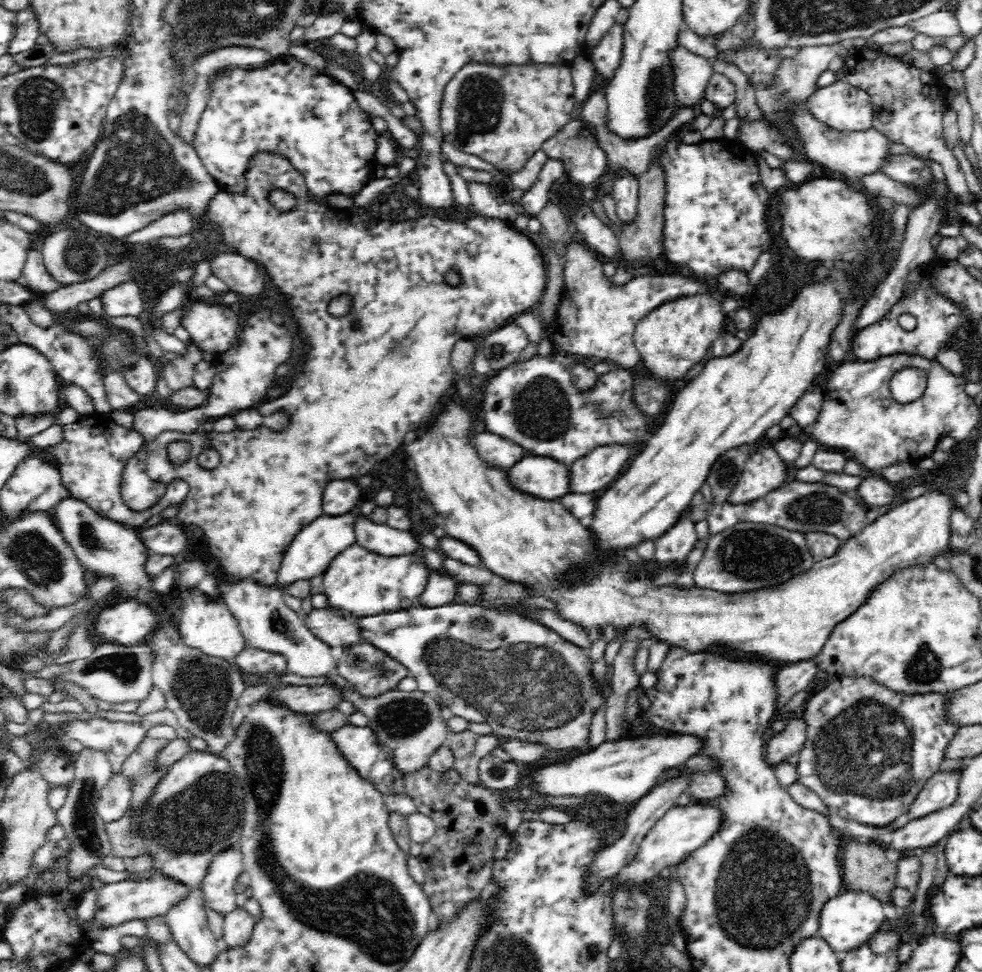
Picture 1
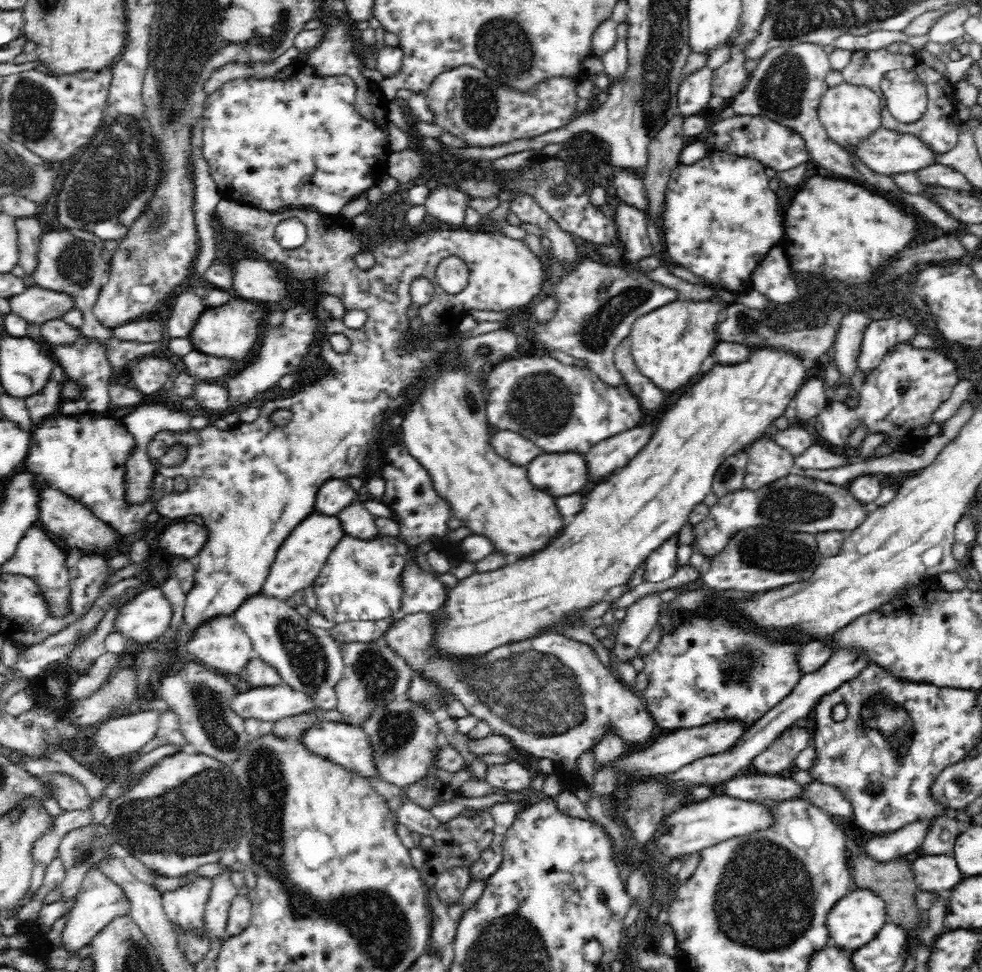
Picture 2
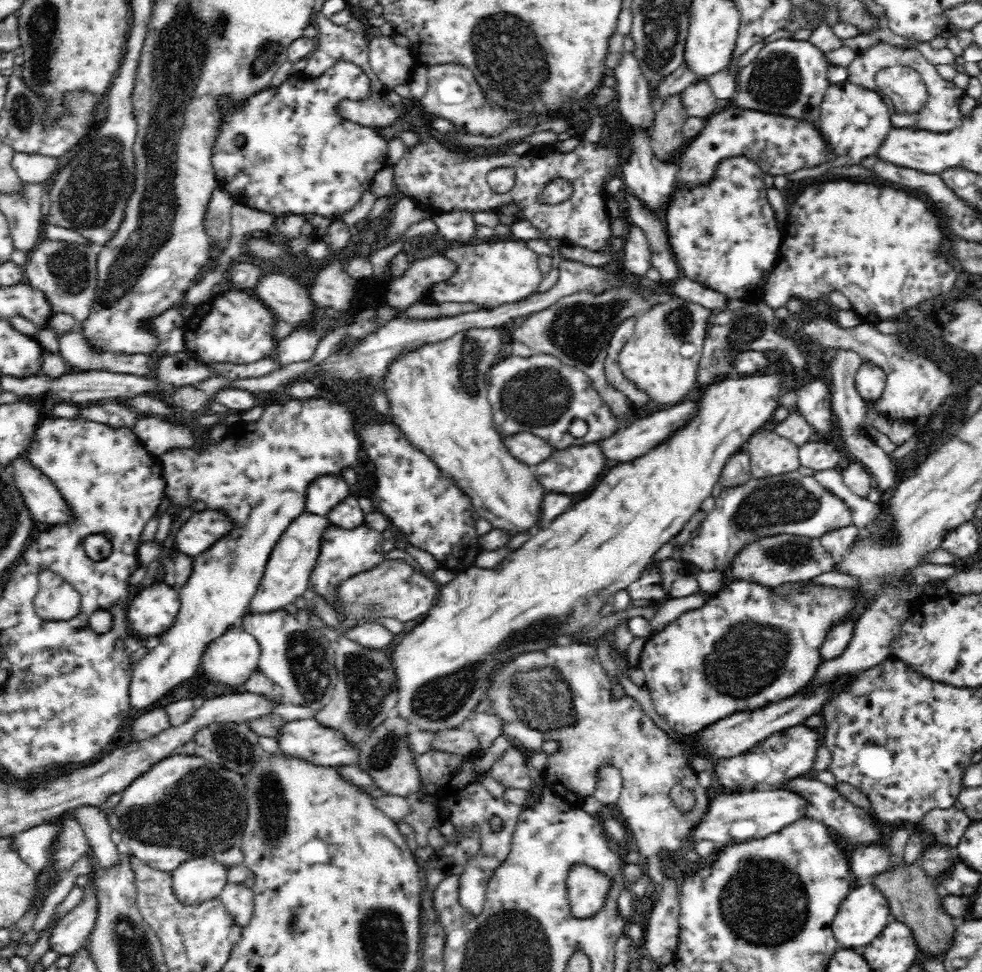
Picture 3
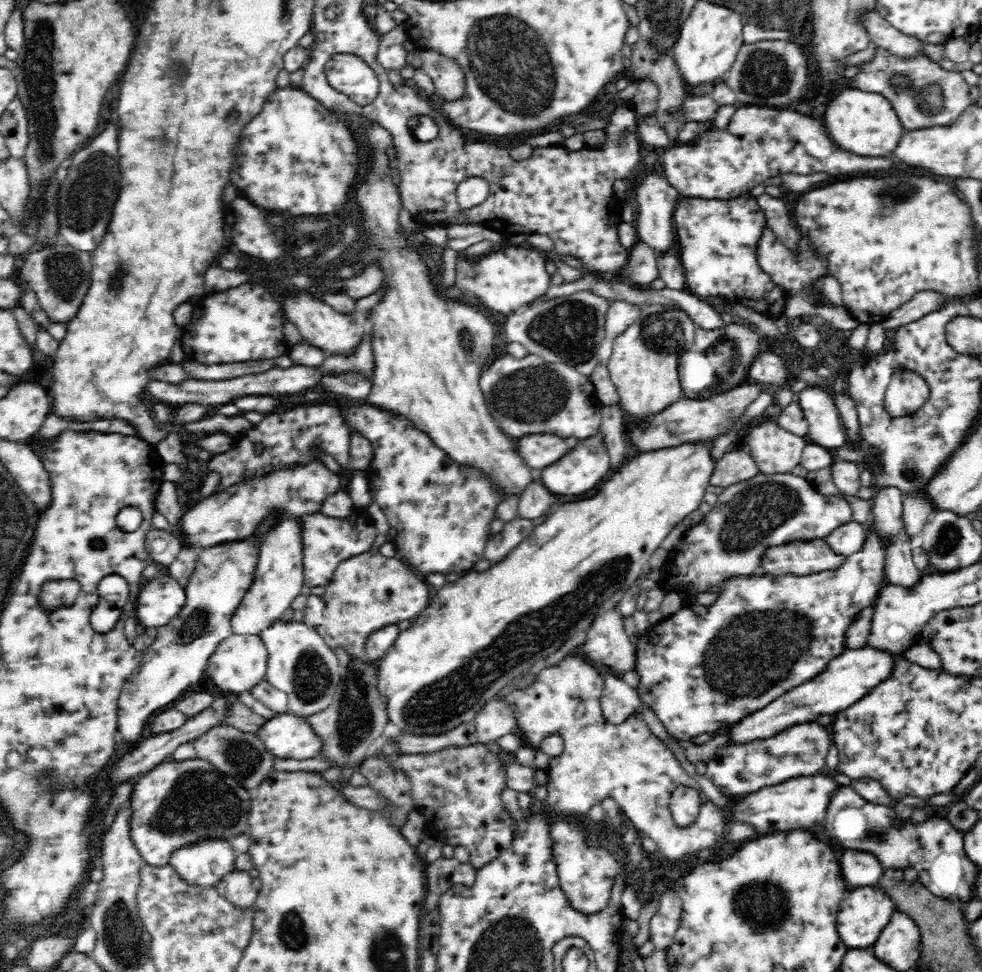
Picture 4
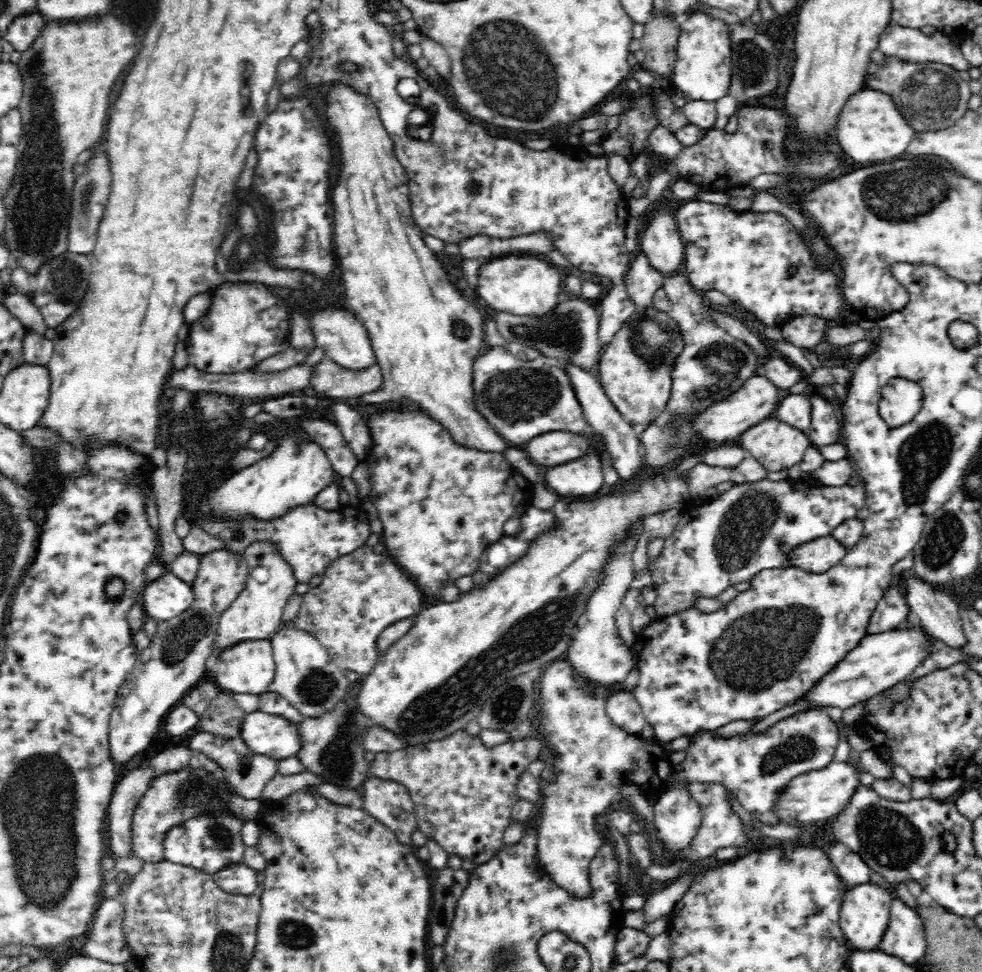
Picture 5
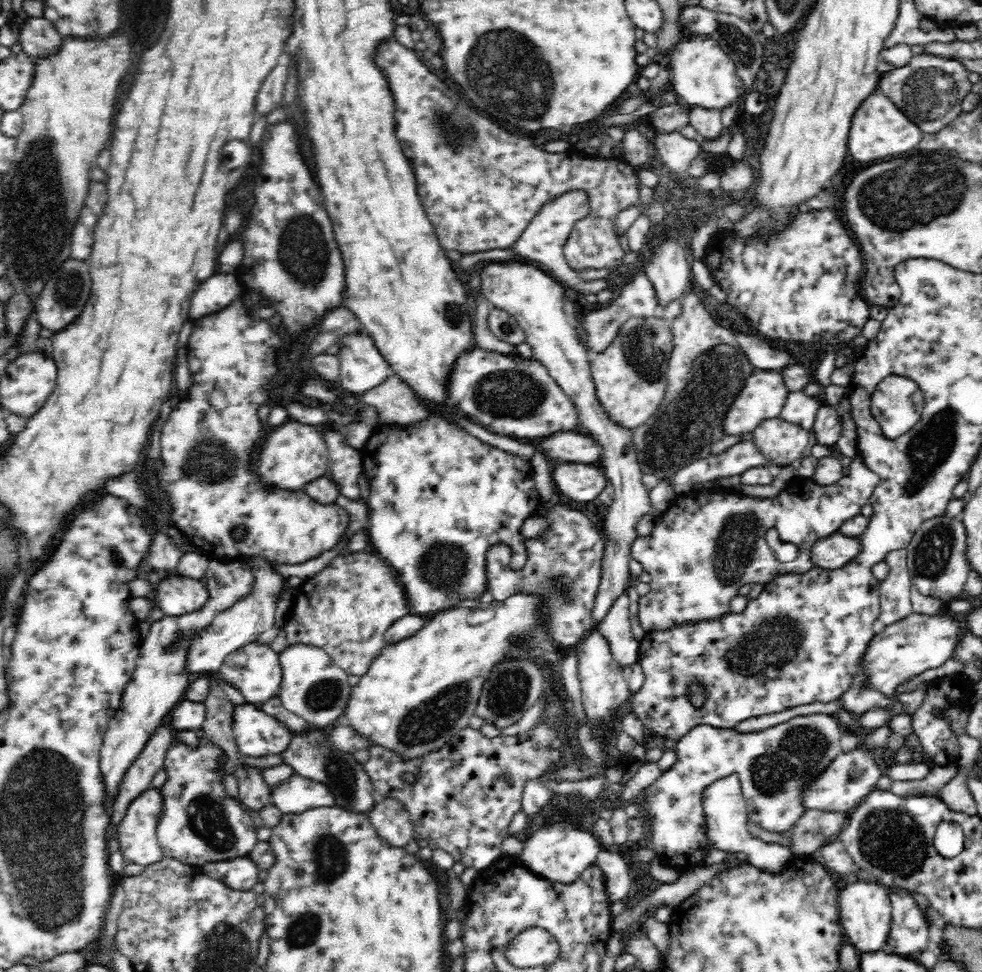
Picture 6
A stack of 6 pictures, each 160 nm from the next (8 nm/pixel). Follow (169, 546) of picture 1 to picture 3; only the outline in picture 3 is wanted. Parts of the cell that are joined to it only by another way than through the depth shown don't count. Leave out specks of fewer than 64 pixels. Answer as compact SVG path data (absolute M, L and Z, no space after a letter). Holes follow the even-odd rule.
M209 509L192 514L175 534L175 552L195 557L234 530L234 519L224 509Z

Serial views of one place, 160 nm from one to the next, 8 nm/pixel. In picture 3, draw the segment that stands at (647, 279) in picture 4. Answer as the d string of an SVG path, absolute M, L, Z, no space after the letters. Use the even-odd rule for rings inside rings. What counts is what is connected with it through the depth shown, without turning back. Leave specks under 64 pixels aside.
M630 224L627 228L628 237L624 240L624 268L629 275L638 280L646 276L653 267L651 250L645 233L638 227Z

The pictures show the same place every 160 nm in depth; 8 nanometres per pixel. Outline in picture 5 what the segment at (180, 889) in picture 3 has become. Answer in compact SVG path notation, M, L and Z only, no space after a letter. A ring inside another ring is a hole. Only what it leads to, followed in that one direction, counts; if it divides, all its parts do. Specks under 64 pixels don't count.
M218 809L218 812L199 812L198 816L184 820L182 824L170 828L163 836L164 860L184 864L213 875L221 868L243 860L247 846L240 832L244 824L245 820L239 818L237 814L231 814L228 809Z

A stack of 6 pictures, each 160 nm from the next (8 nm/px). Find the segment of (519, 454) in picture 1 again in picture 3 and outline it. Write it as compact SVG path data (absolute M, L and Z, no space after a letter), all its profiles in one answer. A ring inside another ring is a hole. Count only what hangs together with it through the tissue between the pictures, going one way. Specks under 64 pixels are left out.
M518 433L504 436L504 440L510 453L528 466L542 464L554 454L554 445L534 434Z

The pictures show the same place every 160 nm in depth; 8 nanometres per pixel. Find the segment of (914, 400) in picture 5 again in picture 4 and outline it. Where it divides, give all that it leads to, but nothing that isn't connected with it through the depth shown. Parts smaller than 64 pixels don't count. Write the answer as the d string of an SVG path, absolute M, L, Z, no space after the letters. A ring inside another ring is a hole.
M896 372L887 384L883 405L893 418L913 417L929 396L927 384L915 372Z

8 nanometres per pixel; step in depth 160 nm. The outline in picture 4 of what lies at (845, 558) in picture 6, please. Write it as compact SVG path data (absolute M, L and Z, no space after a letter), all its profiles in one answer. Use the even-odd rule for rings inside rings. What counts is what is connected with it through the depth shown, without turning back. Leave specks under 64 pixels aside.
M825 539L790 542L766 550L759 574L808 576L838 568L844 559L845 556L834 552Z

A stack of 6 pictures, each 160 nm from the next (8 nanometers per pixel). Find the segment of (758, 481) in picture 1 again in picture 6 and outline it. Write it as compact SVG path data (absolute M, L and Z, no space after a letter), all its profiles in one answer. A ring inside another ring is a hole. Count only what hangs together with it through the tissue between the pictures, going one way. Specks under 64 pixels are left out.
M780 417L769 418L750 432L760 453L782 467L802 456L810 444L808 436L808 430Z

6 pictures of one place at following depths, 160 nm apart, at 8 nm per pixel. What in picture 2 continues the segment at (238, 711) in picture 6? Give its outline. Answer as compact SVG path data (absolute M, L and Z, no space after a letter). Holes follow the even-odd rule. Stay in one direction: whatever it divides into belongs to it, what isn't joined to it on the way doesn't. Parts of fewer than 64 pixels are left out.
M320 721L316 726L304 729L299 737L298 742L306 751L324 758L328 763L338 764L355 773L360 773L364 777L377 776L370 739L360 727L332 721Z

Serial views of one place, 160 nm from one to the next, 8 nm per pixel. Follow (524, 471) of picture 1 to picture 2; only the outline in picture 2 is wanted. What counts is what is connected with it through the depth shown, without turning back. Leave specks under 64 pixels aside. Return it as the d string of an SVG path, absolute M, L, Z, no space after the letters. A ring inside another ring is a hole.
M544 453L527 466L534 485L553 497L576 494L590 484L590 469L584 453Z

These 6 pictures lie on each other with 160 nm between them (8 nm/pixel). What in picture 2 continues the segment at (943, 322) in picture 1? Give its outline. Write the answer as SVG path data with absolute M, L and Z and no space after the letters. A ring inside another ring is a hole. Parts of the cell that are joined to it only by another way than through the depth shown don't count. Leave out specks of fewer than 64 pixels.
M900 313L891 318L872 319L863 335L858 368L869 376L880 364L883 354L896 344L908 344L918 334L916 326Z

